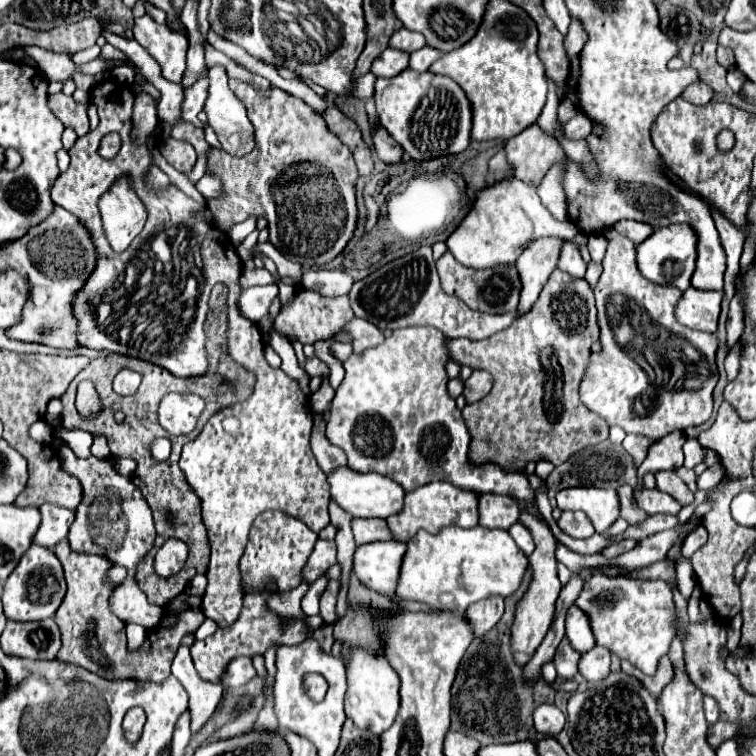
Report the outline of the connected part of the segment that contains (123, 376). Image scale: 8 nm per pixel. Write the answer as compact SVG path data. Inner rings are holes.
M123 369L118 372L112 383L113 391L122 396L134 394L138 385L140 385L140 375L130 369Z

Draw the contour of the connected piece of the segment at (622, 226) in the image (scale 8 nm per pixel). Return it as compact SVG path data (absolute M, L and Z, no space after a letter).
M618 221L616 227L622 235L632 239L636 245L642 243L646 239L646 235L652 235L652 231L654 231L648 223L640 223L640 221Z

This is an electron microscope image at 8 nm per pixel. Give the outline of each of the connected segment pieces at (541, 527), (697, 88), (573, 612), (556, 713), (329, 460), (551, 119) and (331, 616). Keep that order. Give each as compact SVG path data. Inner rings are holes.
M520 503L520 511L522 511L520 523L524 523L532 531L532 537L534 537L534 543L536 543L536 551L528 557L530 559L530 569L534 571L534 577L532 577L530 589L526 591L526 595L522 597L522 601L516 607L516 619L514 619L514 625L512 625L514 659L518 661L518 665L526 665L532 659L538 645L542 643L542 639L544 639L544 635L546 635L546 631L548 631L548 627L554 619L554 603L558 599L558 593L560 593L562 585L558 581L556 559L554 559L554 543L556 543L554 533L550 531L546 521L526 515L526 507L522 507L522 503Z
M702 81L692 83L692 85L686 87L686 91L682 93L682 97L684 97L686 101L692 101L692 103L696 103L696 105L705 105L712 101L713 96L713 90L708 85L704 85Z
M576 605L570 607L570 611L568 611L566 635L568 635L570 643L574 643L574 649L578 649L580 653L586 653L596 645L594 633L592 633L592 627L590 627L590 619Z
M540 705L534 711L534 727L538 733L556 737L566 725L564 713L556 705Z
M314 415L314 429L312 429L312 451L316 455L318 465L326 475L330 475L336 467L346 465L346 455L342 449L330 445L330 441L324 435L324 419L320 415Z
M547 78L548 93L546 104L537 120L537 124L545 131L546 134L553 136L557 123L557 109L559 106L559 99L556 95L555 83Z
M330 581L322 599L320 599L320 615L326 623L334 623L336 617L336 597L340 593L340 581Z

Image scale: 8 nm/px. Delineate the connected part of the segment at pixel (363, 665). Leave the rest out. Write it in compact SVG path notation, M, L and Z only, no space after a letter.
M354 649L352 651L352 661L348 663L348 691L346 691L346 715L356 723L356 727L374 731L376 735L380 735L382 731L386 731L400 709L400 679L398 673L392 669L392 665L382 657L374 657L374 655L366 655L366 651L362 649Z

